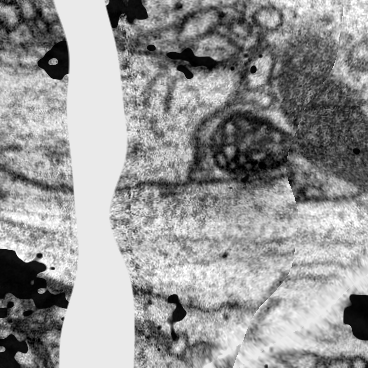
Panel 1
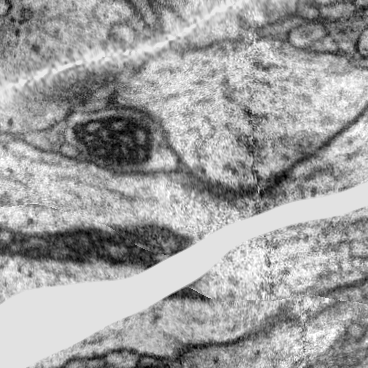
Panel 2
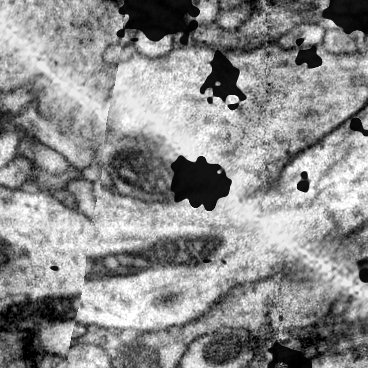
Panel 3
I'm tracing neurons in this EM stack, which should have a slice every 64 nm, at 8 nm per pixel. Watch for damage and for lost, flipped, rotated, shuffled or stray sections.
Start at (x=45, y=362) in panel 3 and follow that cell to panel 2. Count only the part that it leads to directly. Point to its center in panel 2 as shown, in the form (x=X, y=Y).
(x=79, y=367)

